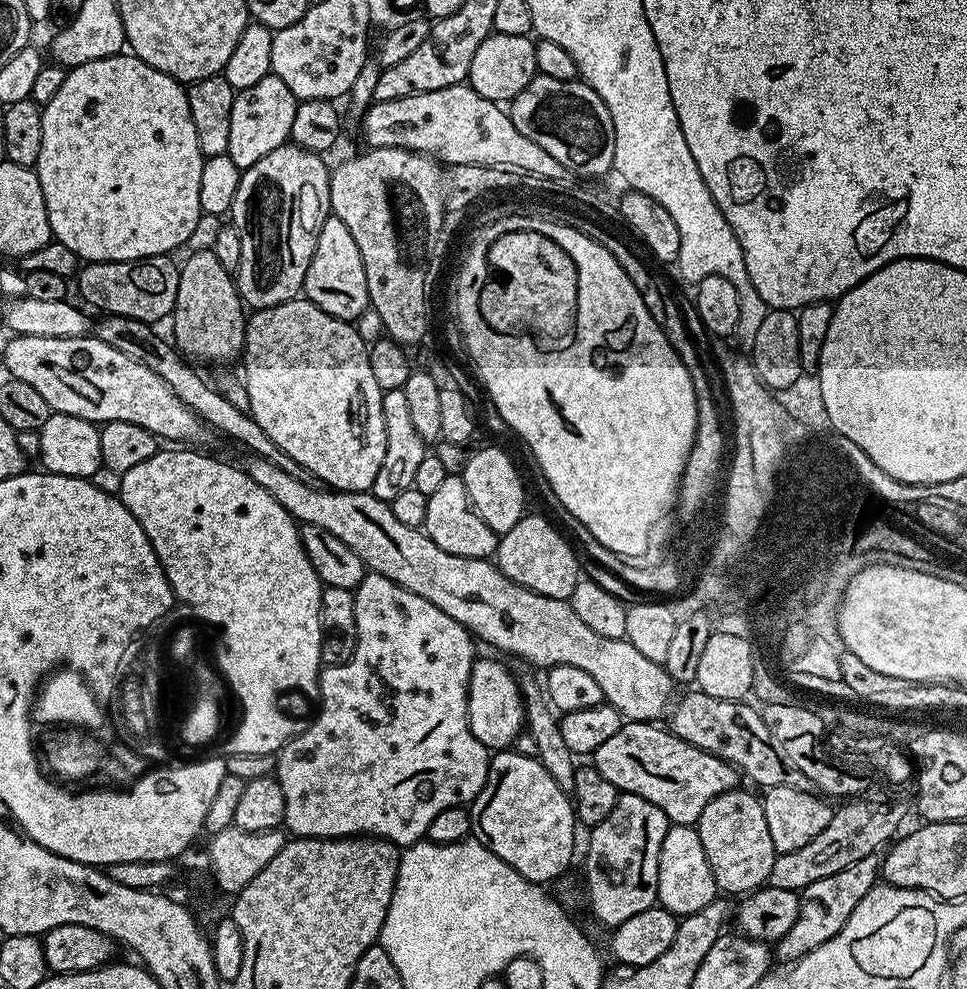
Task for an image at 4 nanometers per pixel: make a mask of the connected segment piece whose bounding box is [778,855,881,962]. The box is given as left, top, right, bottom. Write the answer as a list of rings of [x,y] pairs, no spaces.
[[[879,855],[858,858],[858,862],[846,866],[846,870],[838,870],[838,874],[830,874],[827,878],[818,878],[818,882],[810,882],[810,886],[803,888],[799,893],[798,918],[794,926],[790,926],[787,934],[778,941],[781,958],[788,960],[787,962],[795,962],[810,950],[822,946],[822,942],[834,938],[834,934],[838,934],[842,926],[846,926],[846,918],[854,914],[854,906],[858,906],[860,899],[871,888],[876,887],[880,874],[880,862]]]

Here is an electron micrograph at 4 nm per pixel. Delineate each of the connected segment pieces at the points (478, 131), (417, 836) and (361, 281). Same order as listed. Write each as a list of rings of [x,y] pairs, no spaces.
[[[467,83],[446,86],[442,90],[419,92],[413,96],[403,96],[393,100],[376,100],[362,114],[364,120],[360,124],[360,132],[364,135],[368,148],[405,148],[408,152],[423,152],[445,165],[481,164],[483,167],[515,169],[519,173],[528,173],[542,179],[552,179],[563,182],[569,179],[570,173],[551,156],[538,146],[538,142],[530,142],[518,126],[514,126],[511,115],[504,112],[499,103],[482,98]]]
[[[369,571],[364,580],[354,589],[356,601],[354,614],[356,615],[356,649],[345,664],[327,666],[320,674],[320,703],[318,711],[312,718],[312,724],[301,736],[288,741],[278,753],[275,778],[282,786],[282,795],[286,797],[286,814],[283,827],[293,837],[309,836],[319,840],[342,840],[353,836],[365,836],[388,840],[397,846],[416,844],[425,839],[430,822],[435,816],[442,814],[442,810],[471,805],[476,795],[488,777],[489,749],[474,738],[468,725],[468,683],[474,653],[472,644],[474,637],[468,629],[454,622],[450,614],[438,610],[434,602],[426,602],[426,598],[418,598],[410,590],[390,582],[382,574]]]
[[[329,215],[328,221],[318,234],[318,246],[306,270],[303,295],[326,314],[349,322],[355,321],[355,316],[362,315],[364,308],[366,312],[369,307],[362,254],[358,254],[358,246],[354,246],[354,238],[350,238],[346,222],[342,222],[336,216]]]

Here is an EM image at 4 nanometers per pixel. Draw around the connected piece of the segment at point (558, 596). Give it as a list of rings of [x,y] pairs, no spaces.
[[[526,514],[518,522],[518,526],[514,526],[514,530],[499,537],[495,563],[509,578],[526,586],[531,592],[555,600],[571,601],[574,586],[582,579],[582,572],[576,561],[577,549],[569,543],[561,529],[560,532],[546,517]]]

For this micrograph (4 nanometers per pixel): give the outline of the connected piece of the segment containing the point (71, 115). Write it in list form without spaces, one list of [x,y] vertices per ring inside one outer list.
[[[121,54],[111,56],[110,58],[98,58],[94,62],[86,62],[77,68],[67,69],[58,94],[54,94],[54,98],[50,98],[50,102],[43,105],[42,108],[42,150],[38,154],[38,162],[34,169],[38,182],[42,186],[42,198],[46,202],[46,210],[50,218],[50,230],[52,231],[55,243],[61,244],[62,246],[70,246],[70,250],[74,250],[74,254],[79,256],[81,261],[84,262],[95,262],[98,260],[141,260],[147,256],[162,256],[175,253],[175,248],[183,249],[188,243],[194,226],[198,226],[198,218],[202,214],[200,210],[200,187],[202,186],[202,166],[204,165],[205,159],[204,155],[200,153],[198,134],[194,130],[194,122],[190,118],[190,102],[188,101],[185,85],[181,84],[179,80],[175,80],[173,76],[167,76],[158,70],[154,70],[154,66],[142,62],[138,57],[131,54]]]

